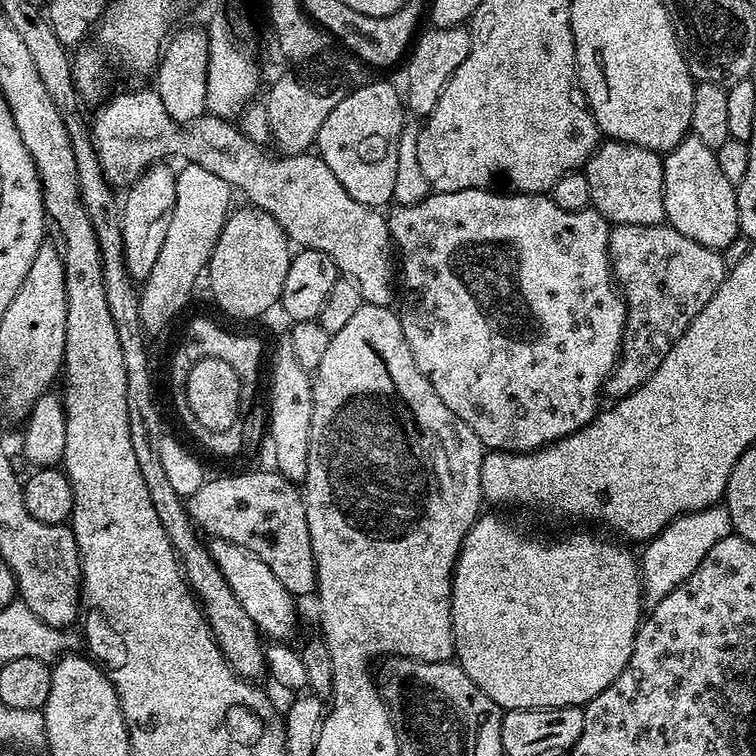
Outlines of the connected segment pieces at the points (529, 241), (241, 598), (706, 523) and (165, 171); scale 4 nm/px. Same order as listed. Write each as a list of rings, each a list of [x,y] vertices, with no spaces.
[[[471,188],[470,190],[458,190],[457,192],[433,191],[422,202],[405,204],[395,210],[397,212],[389,215],[387,219],[389,230],[392,232],[395,251],[398,253],[399,263],[402,265],[402,280],[404,276],[404,297],[401,298],[400,296],[398,300],[398,304],[400,302],[398,315],[402,322],[402,334],[406,334],[406,342],[410,342],[410,350],[414,354],[414,360],[418,362],[418,370],[422,370],[422,374],[430,382],[430,386],[434,386],[438,398],[442,398],[442,402],[446,402],[446,406],[450,406],[450,410],[454,410],[454,414],[458,414],[458,418],[462,418],[462,422],[466,422],[466,426],[470,426],[470,430],[474,430],[474,434],[478,434],[478,438],[485,449],[498,452],[534,452],[537,448],[545,448],[548,444],[566,438],[570,434],[574,434],[582,426],[589,424],[595,418],[596,413],[601,411],[602,389],[604,383],[608,381],[612,369],[616,367],[617,360],[620,359],[620,347],[624,341],[624,327],[628,321],[628,305],[625,297],[623,295],[620,297],[620,292],[616,289],[618,284],[612,272],[612,259],[608,256],[608,237],[610,235],[608,219],[591,206],[582,209],[580,212],[562,210],[562,206],[554,203],[551,195],[548,194],[534,192],[512,192],[509,194],[504,190],[489,190],[486,188]]]
[[[213,539],[210,549],[213,560],[225,575],[226,582],[229,583],[238,602],[242,604],[260,632],[276,642],[291,641],[293,639],[291,636],[296,632],[298,600],[297,597],[289,594],[286,586],[282,586],[282,582],[278,582],[274,570],[270,570],[270,566],[266,566],[266,562],[262,562],[262,558],[258,558],[258,554],[246,550],[246,546],[238,546],[229,540]]]
[[[724,506],[688,512],[667,524],[653,540],[643,545],[644,553],[639,553],[638,556],[643,603],[648,606],[656,604],[662,598],[666,598],[666,594],[670,594],[674,586],[682,586],[682,582],[686,582],[686,578],[694,574],[702,558],[710,554],[711,548],[722,542],[722,538],[733,535],[733,532],[732,519]]]
[[[161,162],[149,168],[127,189],[128,197],[124,196],[122,200],[126,266],[138,282],[147,281],[159,262],[170,222],[174,218],[178,172],[177,169],[167,168],[168,166]]]

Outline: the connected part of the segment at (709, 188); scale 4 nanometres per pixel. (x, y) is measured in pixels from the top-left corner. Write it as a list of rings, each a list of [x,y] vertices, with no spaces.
[[[685,136],[678,146],[663,157],[664,161],[664,218],[669,228],[678,230],[678,234],[686,234],[694,242],[707,248],[725,250],[736,239],[741,239],[738,222],[738,202],[736,201],[736,185],[722,175],[718,166],[715,148],[706,146],[697,136]]]

